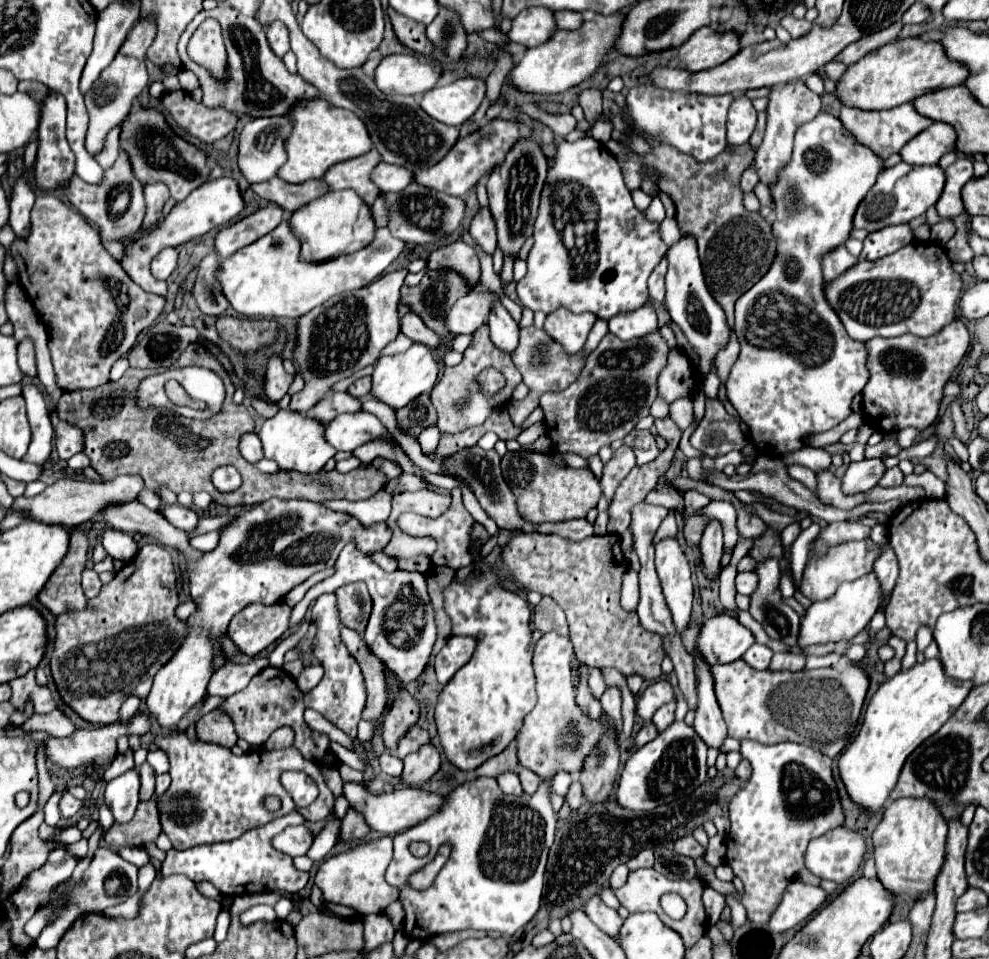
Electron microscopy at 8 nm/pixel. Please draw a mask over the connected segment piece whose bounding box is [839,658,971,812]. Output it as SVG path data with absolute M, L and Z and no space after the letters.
M931 658L921 664L917 662L883 682L867 706L859 734L839 756L841 780L847 786L851 800L873 812L881 810L889 792L897 784L907 756L957 712L969 692L971 684L967 684L967 680L961 682L945 676L939 658Z

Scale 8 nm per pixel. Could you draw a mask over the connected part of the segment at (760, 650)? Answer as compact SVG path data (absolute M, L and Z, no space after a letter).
M755 642L755 644L743 654L743 660L745 660L751 668L755 668L755 670L765 670L765 668L769 666L769 662L771 662L771 656L773 656L773 650L771 650L771 648Z

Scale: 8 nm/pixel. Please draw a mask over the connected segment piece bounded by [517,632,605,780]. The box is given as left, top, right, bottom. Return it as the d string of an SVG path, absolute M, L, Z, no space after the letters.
M547 632L535 646L533 668L537 676L537 706L525 718L517 736L519 764L533 770L543 780L555 772L569 772L573 776L583 768L585 756L599 742L603 734L603 722L589 720L575 704L575 690L571 682L571 640L557 632Z

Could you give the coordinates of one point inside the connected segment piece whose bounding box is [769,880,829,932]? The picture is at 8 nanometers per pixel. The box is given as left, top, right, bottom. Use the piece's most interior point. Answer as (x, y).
(800, 900)

